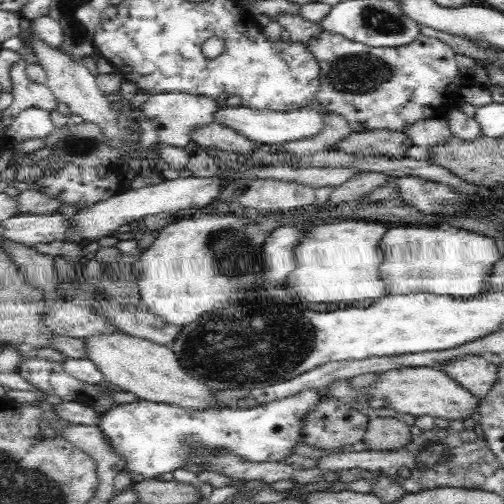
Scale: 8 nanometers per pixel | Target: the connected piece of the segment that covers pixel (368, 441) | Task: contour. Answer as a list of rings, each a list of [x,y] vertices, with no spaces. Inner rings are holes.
[[[376,416],[369,420],[363,442],[367,449],[394,450],[404,448],[409,442],[410,428],[398,418]]]

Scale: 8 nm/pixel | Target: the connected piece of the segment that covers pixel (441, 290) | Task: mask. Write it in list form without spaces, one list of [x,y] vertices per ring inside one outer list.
[[[411,224],[406,226],[389,226],[386,234],[384,234],[380,240],[380,247],[382,247],[384,255],[386,255],[384,262],[382,262],[380,268],[378,268],[379,272],[381,272],[381,282],[387,284],[387,292],[389,293],[385,296],[427,293],[434,295],[450,295],[452,298],[458,299],[470,299],[481,294],[483,285],[493,276],[492,266],[494,266],[498,260],[497,246],[495,245],[494,239],[484,235],[478,236],[478,232],[460,232],[460,234],[452,234],[452,232],[448,232],[448,230],[444,229],[427,229],[426,227],[415,227]]]

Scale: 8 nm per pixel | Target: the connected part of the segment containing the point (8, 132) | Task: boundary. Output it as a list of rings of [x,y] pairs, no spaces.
[[[26,107],[5,127],[4,135],[15,146],[27,140],[44,139],[53,128],[48,111],[40,110],[38,107]]]

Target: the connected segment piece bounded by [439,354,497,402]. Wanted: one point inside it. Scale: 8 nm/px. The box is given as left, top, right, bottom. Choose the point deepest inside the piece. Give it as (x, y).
(473, 372)

